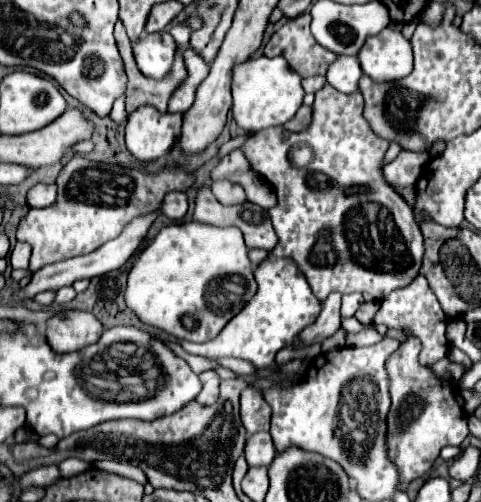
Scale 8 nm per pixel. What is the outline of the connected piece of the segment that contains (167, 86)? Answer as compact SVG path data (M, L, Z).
M120 20L116 22L114 28L114 38L120 50L120 56L124 60L124 68L128 74L128 90L126 90L126 112L134 112L138 106L150 104L154 108L158 108L160 112L166 112L166 104L168 98L172 96L172 92L180 86L180 82L186 78L186 68L184 68L184 60L182 54L176 54L176 60L172 64L172 76L168 76L168 80L148 80L136 66L134 56L132 56L132 42L128 40L124 26L120 24Z

